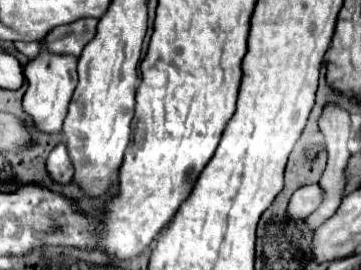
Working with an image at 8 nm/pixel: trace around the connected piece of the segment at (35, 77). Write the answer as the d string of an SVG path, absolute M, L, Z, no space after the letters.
M43 51L25 66L24 75L29 84L23 96L23 110L31 118L33 128L45 134L61 134L67 106L77 86L77 62L78 57L75 56L53 56L50 52Z

